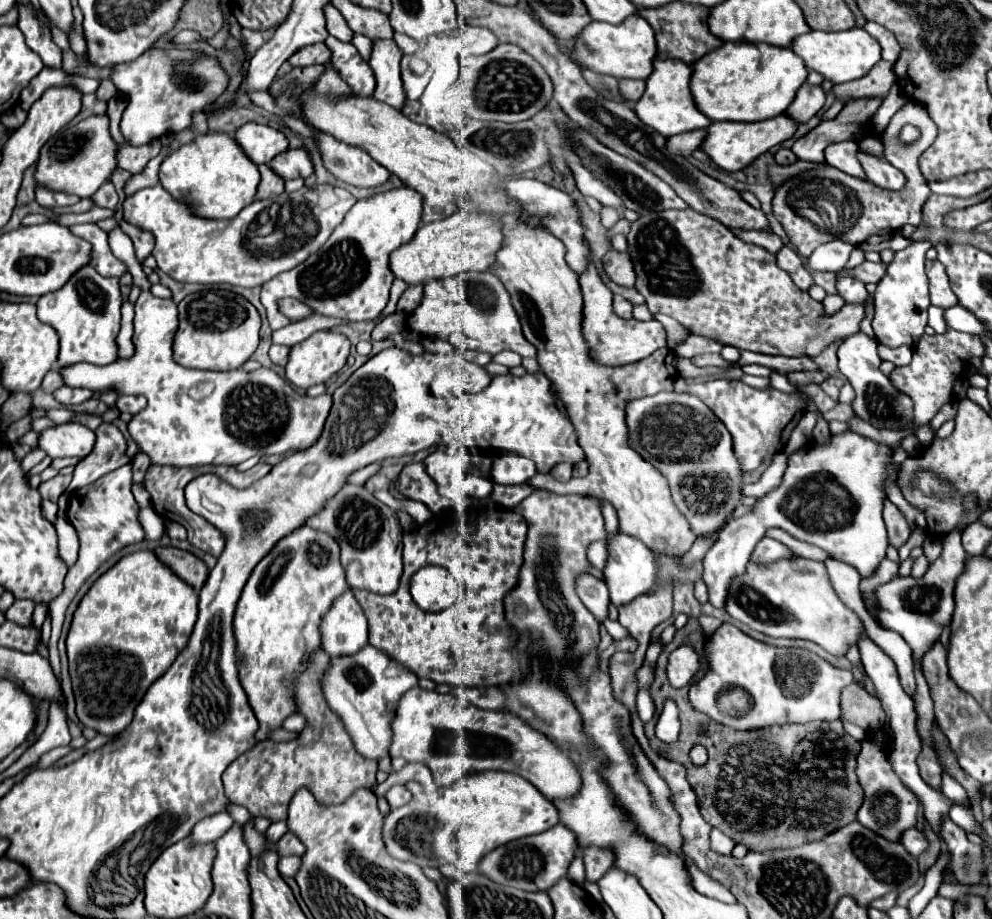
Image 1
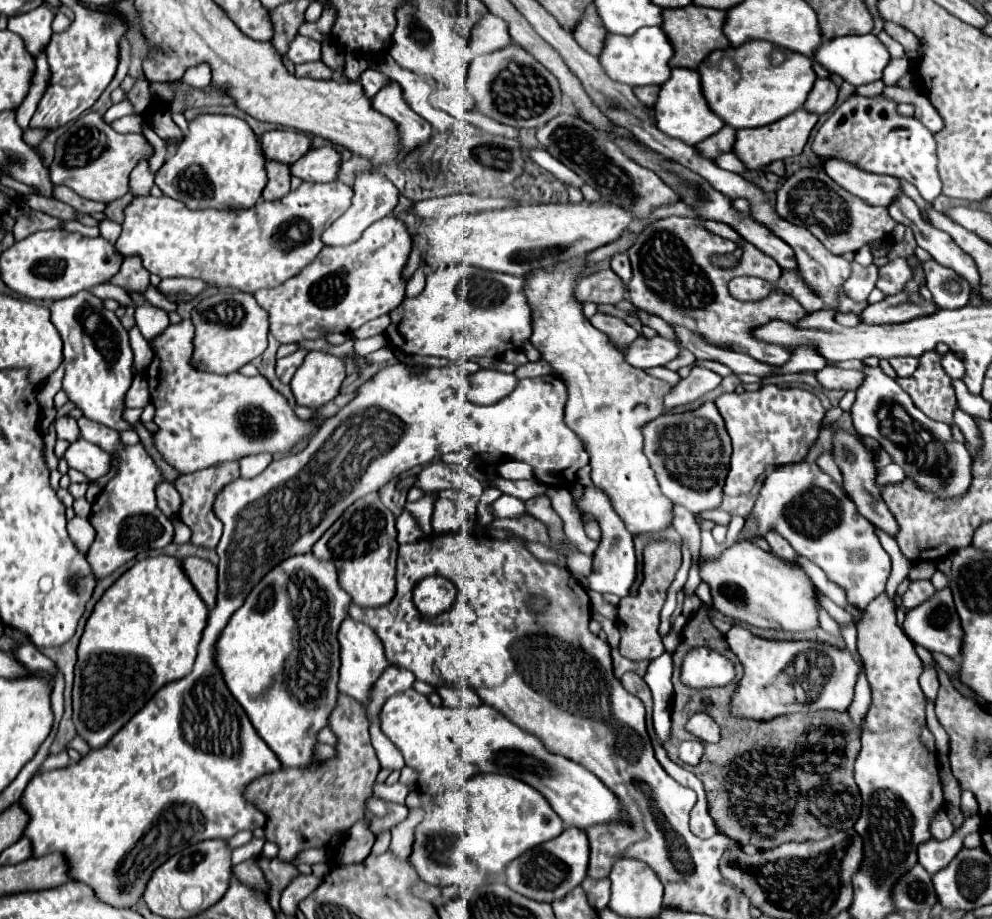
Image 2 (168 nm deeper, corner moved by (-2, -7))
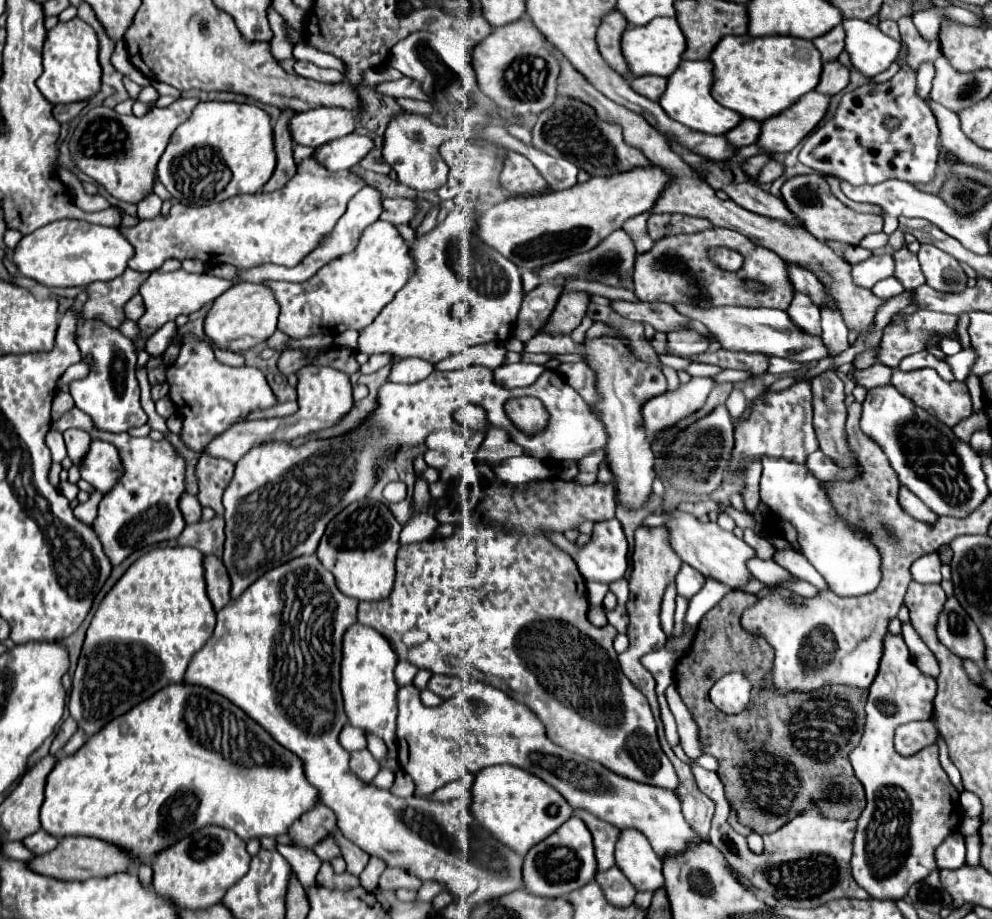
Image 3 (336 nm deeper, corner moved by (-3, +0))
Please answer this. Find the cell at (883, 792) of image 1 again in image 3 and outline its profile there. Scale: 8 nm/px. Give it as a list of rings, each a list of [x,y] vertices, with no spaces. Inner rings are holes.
[[[887,633],[883,637],[883,661],[879,661],[879,675],[875,675],[875,683],[869,687],[869,699],[865,705],[867,721],[863,729],[861,743],[849,753],[853,771],[857,779],[863,783],[867,793],[867,807],[857,819],[857,833],[853,841],[853,879],[859,887],[863,887],[871,899],[879,901],[899,901],[907,895],[909,887],[915,881],[925,879],[935,865],[935,847],[963,821],[963,809],[959,805],[959,791],[951,785],[949,777],[939,765],[939,749],[937,745],[929,745],[911,757],[901,757],[893,747],[893,733],[901,723],[909,721],[927,721],[931,717],[935,697],[935,679],[923,675],[911,659],[911,653],[903,641],[903,635]]]

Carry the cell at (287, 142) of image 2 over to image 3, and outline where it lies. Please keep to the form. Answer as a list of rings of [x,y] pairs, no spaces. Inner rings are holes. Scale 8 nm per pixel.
[[[319,107],[293,115],[289,123],[291,139],[297,145],[319,147],[327,141],[353,133],[357,115],[339,107]]]

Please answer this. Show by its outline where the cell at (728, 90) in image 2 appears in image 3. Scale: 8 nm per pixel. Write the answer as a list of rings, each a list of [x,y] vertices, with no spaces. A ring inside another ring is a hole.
[[[787,35],[723,37],[715,45],[715,51],[709,55],[709,61],[713,63],[715,75],[715,83],[711,89],[713,99],[717,99],[719,105],[755,121],[765,121],[785,111],[801,95],[815,89],[823,67],[821,55],[811,41]]]

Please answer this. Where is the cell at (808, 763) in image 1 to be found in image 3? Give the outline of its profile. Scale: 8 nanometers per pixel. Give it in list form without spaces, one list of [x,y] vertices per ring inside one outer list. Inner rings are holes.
[[[729,591],[703,615],[693,645],[677,663],[675,683],[699,727],[701,747],[717,757],[717,775],[739,823],[759,835],[777,831],[807,807],[815,807],[829,819],[857,819],[865,807],[865,791],[851,769],[849,753],[859,745],[869,693],[847,685],[831,685],[823,687],[823,691],[791,693],[787,697],[761,693],[759,685],[771,667],[773,649],[763,639],[745,633],[739,623],[743,609],[755,601],[755,595]],[[733,671],[743,673],[755,685],[749,705],[737,715],[725,715],[711,703],[709,689],[717,679]]]

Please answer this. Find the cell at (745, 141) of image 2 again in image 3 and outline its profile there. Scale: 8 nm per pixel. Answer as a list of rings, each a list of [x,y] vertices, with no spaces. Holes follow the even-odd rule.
[[[815,91],[803,95],[803,99],[793,103],[787,111],[761,123],[761,133],[755,145],[771,155],[791,151],[823,119],[829,99],[831,97]]]

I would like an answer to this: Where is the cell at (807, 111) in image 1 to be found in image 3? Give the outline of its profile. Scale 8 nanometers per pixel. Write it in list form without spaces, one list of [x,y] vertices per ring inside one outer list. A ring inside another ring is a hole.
[[[831,61],[831,63],[823,63],[821,81],[819,87],[815,87],[815,91],[831,97],[841,89],[845,89],[847,83],[849,83],[849,69],[845,69],[839,61]]]

